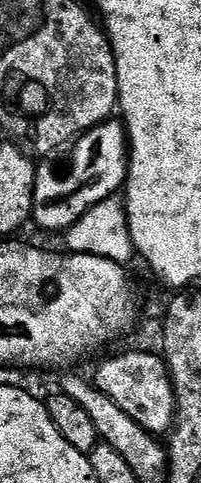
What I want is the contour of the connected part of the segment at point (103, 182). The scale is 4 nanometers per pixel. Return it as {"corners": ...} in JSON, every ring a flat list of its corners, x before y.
{"corners":[[111,120,93,126,78,137,70,152,70,175,67,178,58,178,52,167,42,165,37,167,34,176,32,218,46,230,69,230,81,214,87,214,96,204,115,197,126,185,128,139,121,121]]}

